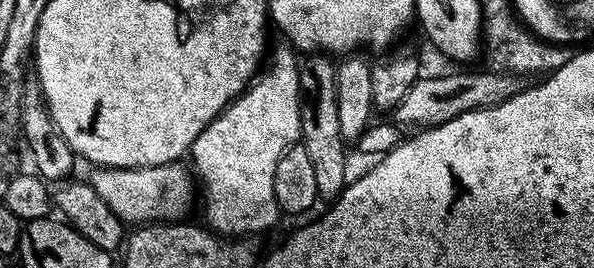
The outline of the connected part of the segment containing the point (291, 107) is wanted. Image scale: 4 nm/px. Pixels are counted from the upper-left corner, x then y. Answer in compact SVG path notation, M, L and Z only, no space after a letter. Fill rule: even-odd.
M284 47L285 49L277 49L267 61L267 69L269 65L269 73L262 72L250 84L241 96L235 98L226 109L212 121L207 128L200 133L195 139L191 150L191 158L193 157L193 165L191 164L192 172L195 174L196 180L199 182L199 197L205 200L205 218L204 224L208 226L212 232L218 235L224 235L229 239L245 239L250 235L248 233L261 233L264 229L269 229L277 220L283 217L279 203L275 199L275 167L279 167L279 159L285 154L286 149L290 149L292 145L298 144L301 135L301 83L299 68L299 57L292 48Z

